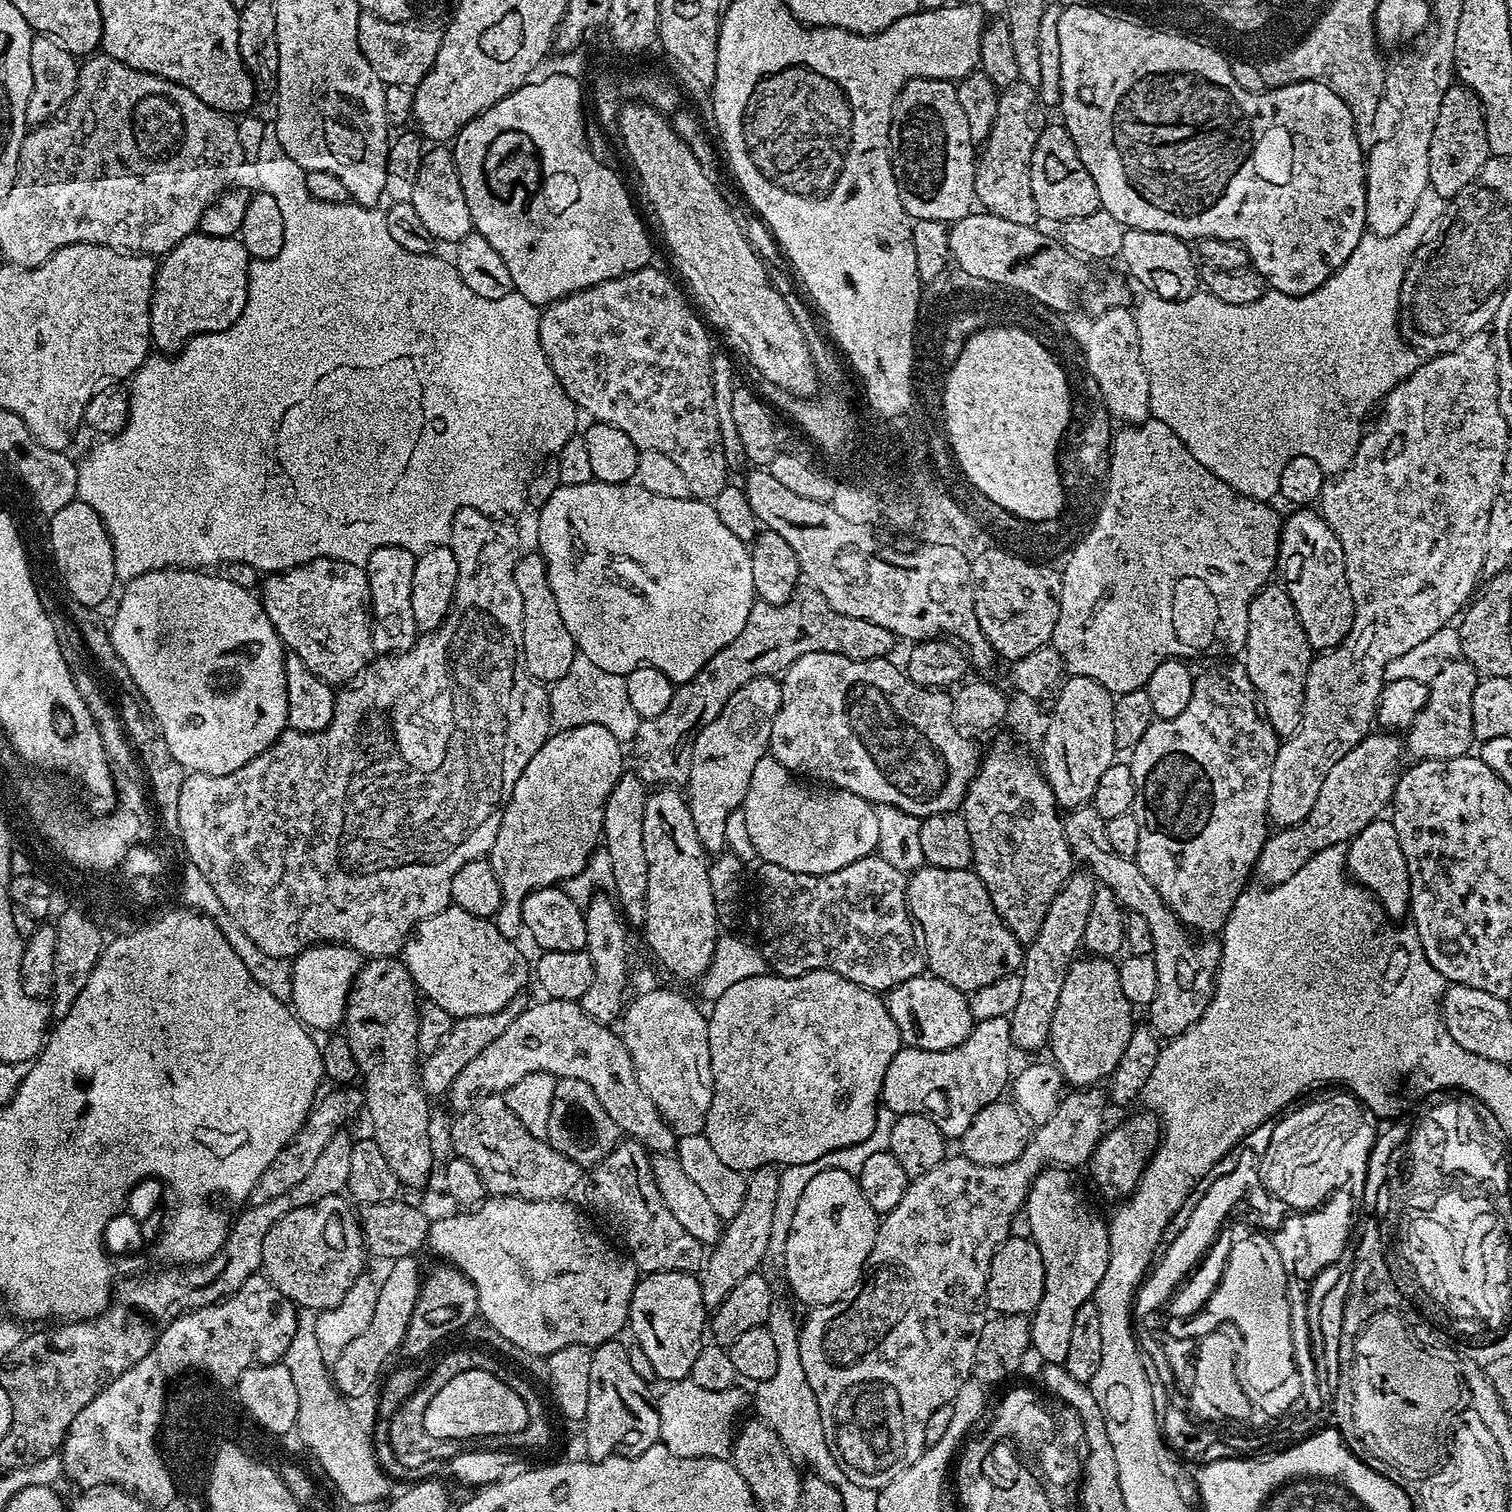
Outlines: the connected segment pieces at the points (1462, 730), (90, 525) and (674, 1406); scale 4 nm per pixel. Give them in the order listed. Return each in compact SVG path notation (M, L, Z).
M1463 658L1446 662L1439 674L1434 674L1431 684L1428 685L1426 706L1414 718L1404 736L1404 748L1417 760L1441 760L1442 758L1456 758L1467 755L1474 744L1473 734L1474 690L1478 683L1478 673L1472 663Z
M79 498L72 500L62 510L58 510L47 521L48 544L52 547L52 560L68 587L69 597L86 606L96 608L118 584L114 566L114 546L110 534L98 518L94 506L82 502Z
M692 1379L673 1381L660 1396L656 1405L659 1410L660 1442L673 1455L673 1459L724 1460L732 1453L732 1442L736 1432L734 1418L741 1410L744 1394L738 1386L726 1391L705 1390Z

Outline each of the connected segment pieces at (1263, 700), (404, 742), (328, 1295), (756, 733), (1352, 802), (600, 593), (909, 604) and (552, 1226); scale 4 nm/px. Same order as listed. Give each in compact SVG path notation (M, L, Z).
M1269 582L1250 602L1250 622L1242 663L1254 686L1264 719L1277 737L1294 735L1302 722L1302 706L1306 694L1306 674L1314 659L1314 649L1306 638L1306 630L1294 610L1290 594L1279 583Z
M459 508L452 519L450 547L454 558L458 562L458 582L456 583L456 592L452 595L452 607L448 609L448 617L444 619L439 628L421 635L410 650L399 652L396 656L380 656L373 659L372 663L364 669L362 675L355 683L351 686L341 687L336 692L334 718L330 722L330 726L326 726L324 732L293 732L285 730L281 732L280 737L262 755L254 757L254 759L243 764L238 770L234 770L230 774L222 774L221 776L193 772L185 775L182 782L181 794L178 795L178 806L175 811L178 814L178 826L180 827L178 840L184 843L184 848L188 851L187 859L210 882L215 893L218 894L219 901L222 902L222 905L229 912L234 922L246 932L246 936L259 949L264 950L266 954L272 955L275 960L281 962L287 961L289 958L297 956L304 949L312 947L313 944L343 944L360 952L364 958L375 958L378 956L395 957L403 949L404 943L408 940L408 936L412 933L416 925L422 923L426 918L430 918L434 914L438 914L450 907L452 904L450 882L454 882L454 874L458 874L458 870L462 870L462 866L466 866L466 862L483 860L491 853L494 842L498 838L498 826L502 826L504 807L510 802L510 794L514 794L514 786L518 782L522 770L526 770L526 762L530 762L530 758L534 758L534 754L538 754L538 750L547 742L548 737L554 731L552 711L548 705L549 689L541 684L540 681L535 680L526 670L520 650L522 646L522 594L518 594L518 582L514 582L516 563L520 561L522 555L519 534L503 519L488 516L484 512L479 512L476 508Z
M343 1195L320 1196L306 1206L298 1206L290 1210L266 1234L262 1242L262 1272L287 1300L301 1309L323 1310L338 1306L342 1298L346 1298L346 1290L350 1290L354 1282L365 1271L364 1262L368 1260L360 1227L359 1217L352 1210L353 1205Z
M759 676L739 688L722 706L722 714L714 718L692 741L690 774L686 785L686 799L698 830L698 842L704 851L720 854L728 840L728 819L737 815L750 786L750 774L761 767L768 752L772 719L782 702L782 684L772 676Z
M1376 730L1358 742L1352 750L1347 751L1331 767L1330 774L1327 774L1326 780L1322 784L1322 790L1319 791L1318 798L1314 801L1313 809L1308 814L1310 818L1314 818L1314 822L1318 822L1316 830L1320 830L1320 836L1330 836L1333 846L1344 846L1362 830L1366 830L1366 826L1370 826L1370 822L1381 819L1383 812L1380 811L1383 808L1385 811L1391 805L1392 795L1396 792L1396 781L1402 768L1400 754L1402 756L1401 737L1388 730Z
M591 480L582 486L561 484L550 496L550 502L539 508L537 516L540 516L536 520L536 540L540 543L538 551L548 567L548 585L556 595L558 614L562 614L562 622L566 622L566 630L570 630L570 638L574 638L579 655L590 658L594 666L602 666L602 670L610 674L625 677L639 664L653 664L672 680L673 685L690 682L690 678L694 678L694 674L698 674L698 670L702 670L702 666L706 666L718 650L742 634L742 626L746 626L746 618L750 618L750 610L757 603L754 573L750 571L752 553L749 545L726 530L718 514L714 514L711 503L695 498L662 498L662 494L650 494L650 490L635 482L607 484L601 480Z
M756 466L751 471L742 480L742 487L746 498L750 498L750 506L754 509L757 521L767 531L781 536L794 549L794 554L798 554L803 579L823 594L828 599L828 605L838 610L838 614L862 618L862 622L874 622L874 626L890 630L901 641L955 638L961 645L968 644L972 651L972 664L980 672L990 671L992 663L997 663L996 651L990 646L986 634L982 634L982 626L978 626L976 599L972 589L972 561L963 551L949 546L923 545L921 552L909 554L905 564L899 564L896 560L888 561L875 534L866 525L847 520L838 509L832 508L836 506L831 503L823 504L814 498L802 498L802 494L794 494L787 486L782 486L782 482L778 482L778 478L774 478L767 467Z
M492 1196L491 1198L485 1199L484 1203L479 1205L475 1210L460 1210L457 1211L457 1216L444 1216L441 1220L433 1219L428 1230L426 1244L429 1249L432 1247L434 1255L440 1256L436 1258L465 1272L470 1278L470 1282L476 1287L478 1302L480 1303L478 1312L483 1320L494 1330L498 1330L498 1334L502 1334L504 1340L510 1341L513 1349L519 1350L521 1348L522 1351L529 1352L532 1356L540 1356L540 1358L547 1358L554 1350L562 1350L562 1346L570 1346L571 1344L598 1345L600 1344L600 1338L606 1338L604 1334L598 1334L598 1332L608 1332L608 1326L604 1330L604 1326L602 1324L598 1326L598 1322L592 1324L592 1322L588 1322L584 1318L578 1318L574 1314L574 1310L570 1306L566 1306L566 1302L562 1298L562 1292L558 1290L560 1288L558 1282L552 1282L552 1286L548 1286L548 1280L556 1280L556 1278L550 1278L550 1276L552 1276L552 1272L556 1274L556 1262L562 1258L562 1248L572 1248L572 1244L574 1244L572 1238L578 1238L580 1236L580 1230L582 1230L580 1224L585 1224L589 1220L589 1217L584 1212L579 1212L574 1205L568 1203L572 1202L569 1202L567 1199L523 1200L517 1196Z

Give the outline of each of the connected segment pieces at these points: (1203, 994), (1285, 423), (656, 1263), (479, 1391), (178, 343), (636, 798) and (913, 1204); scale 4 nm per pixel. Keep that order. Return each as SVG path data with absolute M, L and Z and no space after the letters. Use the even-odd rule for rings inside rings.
M1091 806L1071 809L1063 817L1064 837L1073 857L1085 864L1087 871L1103 887L1112 889L1117 900L1128 912L1137 912L1146 918L1150 934L1154 934L1152 961L1156 964L1158 990L1147 1005L1147 1023L1160 1038L1182 1034L1204 1016L1216 990L1216 972L1220 969L1220 946L1215 939L1197 938L1180 919L1162 902L1158 890L1150 886L1150 878L1138 870L1135 859L1118 854L1108 844L1108 826Z
M1430 186L1422 194L1418 202L1418 210L1414 210L1410 222L1406 222L1406 226L1402 226L1398 234L1364 235L1358 242L1358 246L1354 246L1354 254L1350 254L1350 258L1325 284L1301 296L1268 290L1262 298L1258 298L1258 302L1250 302L1246 306L1230 306L1230 302L1222 302L1222 298L1214 298L1206 290L1197 290L1193 296L1185 300L1167 300L1161 296L1144 294L1140 305L1135 305L1134 315L1140 335L1142 366L1150 382L1149 413L1155 419L1166 422L1166 426L1170 426L1170 430L1178 434L1186 450L1190 450L1190 454L1194 454L1194 458L1198 458L1198 462L1202 462L1206 470L1222 478L1222 482L1226 482L1241 496L1249 496L1265 502L1271 501L1273 499L1271 496L1275 497L1280 491L1278 478L1282 478L1282 470L1286 470L1286 462L1290 462L1295 456L1314 458L1314 462L1318 462L1326 474L1343 472L1352 463L1354 454L1358 450L1358 442L1370 413L1383 401L1393 386L1402 383L1413 372L1418 363L1417 349L1400 334L1402 278L1406 274L1408 263L1412 261L1412 255L1433 235L1432 227L1440 219L1441 221L1445 219L1444 204L1446 204L1445 196L1438 194Z
M621 1139L591 1169L592 1185L588 1196L600 1220L624 1243L623 1251L641 1273L691 1272L699 1273L706 1263L706 1248L688 1233L678 1218L666 1210L658 1186L654 1186L652 1164L648 1149L635 1140Z
M474 1368L458 1374L458 1378L450 1378L438 1394L426 1406L426 1434L434 1434L439 1440L455 1440L465 1442L471 1436L506 1436L512 1438L516 1432L528 1427L526 1402L514 1392L499 1375L487 1373L486 1370Z
M197 230L182 238L156 269L150 310L153 345L161 353L175 354L194 336L234 326L248 301L249 263L246 246L236 236L207 236Z
M626 770L618 782L614 782L614 790L610 790L604 807L602 847L610 854L612 884L616 888L614 896L623 919L636 926L643 925L646 914L646 846L642 846L642 814L646 814L648 793L649 789L635 771Z
M1072 1090L1072 1093L1070 1092L1061 1095L1054 1114L1050 1114L1047 1122L1039 1125L1029 1135L1028 1143L1024 1145L1023 1154L1014 1162L1002 1166L982 1166L970 1162L965 1156L953 1154L953 1156L949 1155L938 1166L934 1166L934 1170L915 1177L909 1183L906 1194L902 1194L902 1202L898 1202L898 1206L894 1206L894 1210L883 1213L880 1228L876 1231L874 1238L874 1250L870 1250L870 1258L864 1267L864 1274L854 1291L843 1296L838 1302L811 1309L805 1320L803 1317L798 1328L800 1338L798 1354L802 1358L802 1370L806 1370L806 1382L810 1386L810 1390L814 1390L814 1398L818 1402L818 1414L822 1414L822 1430L826 1434L826 1446L830 1446L830 1450L836 1455L838 1466L842 1466L842 1474L846 1474L846 1478L850 1478L850 1482L858 1482L858 1486L879 1490L886 1482L890 1482L890 1478L902 1474L902 1470L906 1470L906 1466L918 1462L918 1458L926 1447L924 1442L926 1421L930 1418L930 1414L934 1414L934 1410L938 1410L938 1406L951 1404L955 1395L958 1394L958 1390L972 1376L972 1367L976 1361L974 1350L978 1346L978 1334L986 1319L990 1262L997 1246L1009 1239L1008 1227L1011 1226L1012 1219L1016 1215L1018 1217L1021 1215L1024 1202L1028 1199L1028 1190L1034 1173L1045 1166L1059 1166L1072 1170L1075 1169L1075 1164L1087 1165L1093 1149L1096 1148L1096 1144L1105 1131L1104 1108L1100 1105L1099 1098L1092 1093L1095 1091Z

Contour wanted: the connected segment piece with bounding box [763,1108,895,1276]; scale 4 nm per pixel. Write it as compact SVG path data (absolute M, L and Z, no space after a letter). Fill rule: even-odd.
M881 1109L876 1115L876 1124L870 1136L860 1143L848 1147L840 1147L830 1154L823 1155L822 1158L814 1162L802 1164L785 1165L780 1171L777 1201L774 1202L773 1223L770 1225L770 1239L766 1246L766 1254L763 1255L763 1267L765 1273L770 1276L779 1275L783 1271L785 1264L786 1237L790 1232L790 1225L794 1218L794 1213L798 1208L798 1201L802 1196L802 1191L810 1179L822 1170L840 1169L846 1173L858 1176L862 1170L862 1165L870 1155L885 1151L889 1142L889 1131L893 1129L895 1115L887 1109Z

